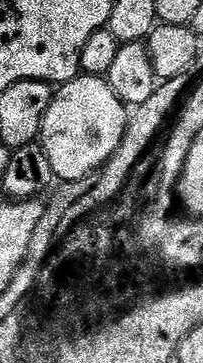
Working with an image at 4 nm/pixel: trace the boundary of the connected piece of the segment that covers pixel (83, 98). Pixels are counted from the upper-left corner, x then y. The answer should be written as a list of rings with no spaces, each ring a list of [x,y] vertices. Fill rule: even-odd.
[[[82,74],[60,85],[53,93],[39,137],[54,177],[61,182],[85,180],[104,168],[121,145],[126,119],[127,106],[111,90],[108,79]]]

